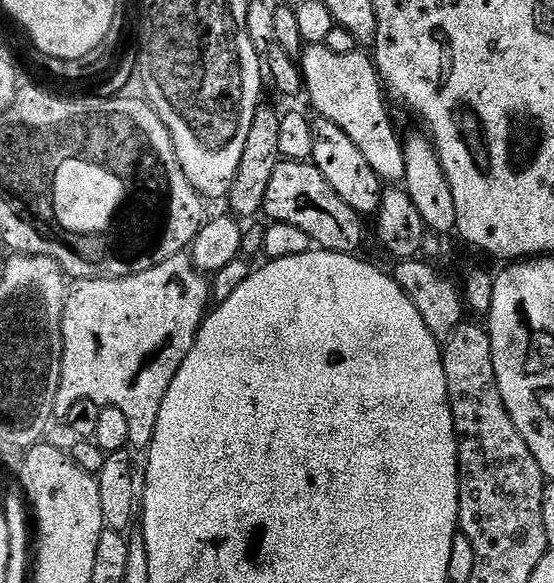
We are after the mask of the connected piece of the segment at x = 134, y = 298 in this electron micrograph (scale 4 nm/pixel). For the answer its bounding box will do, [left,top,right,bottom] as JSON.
[54,254,211,450]

